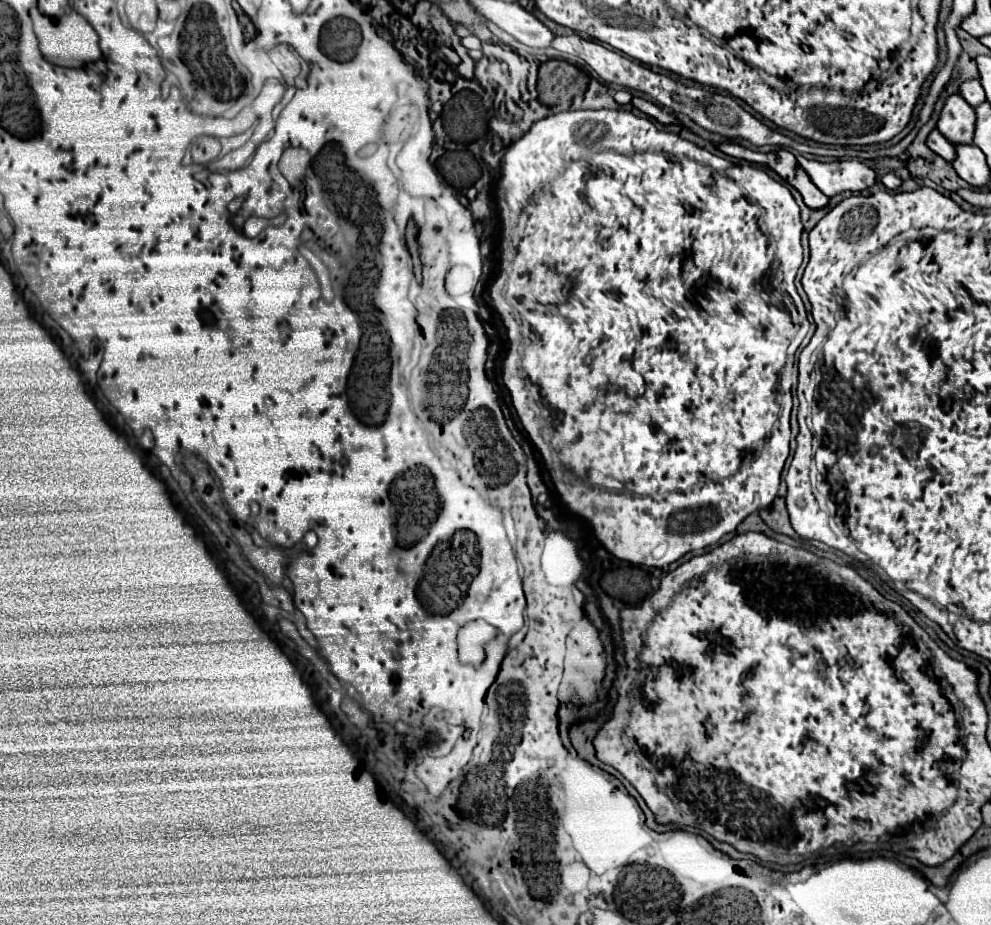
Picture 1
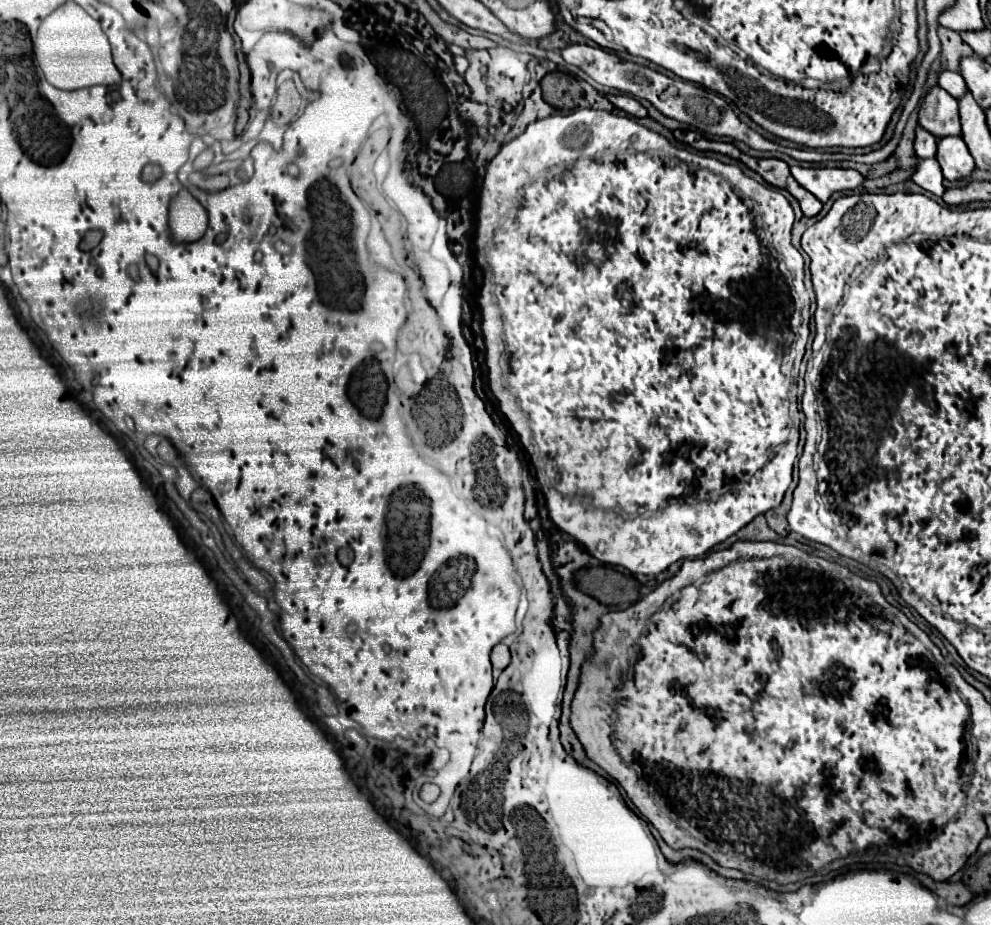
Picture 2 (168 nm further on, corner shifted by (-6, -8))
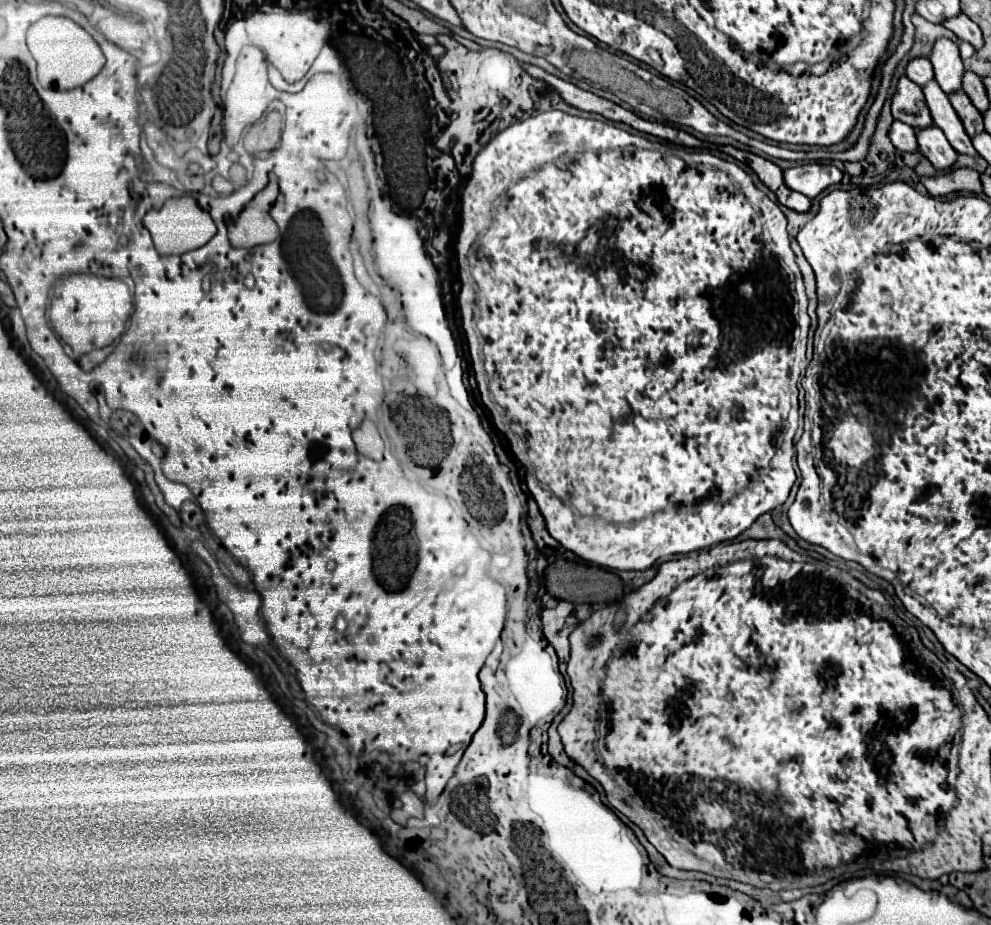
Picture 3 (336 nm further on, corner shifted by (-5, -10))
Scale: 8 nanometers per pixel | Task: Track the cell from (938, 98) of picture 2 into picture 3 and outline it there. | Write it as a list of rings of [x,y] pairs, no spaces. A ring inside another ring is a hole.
[[[907,77],[899,79],[897,93],[893,95],[891,111],[897,121],[903,121],[903,123],[911,125],[913,129],[923,129],[923,127],[935,125],[931,119],[931,113],[927,111],[921,87],[917,83],[911,83]]]

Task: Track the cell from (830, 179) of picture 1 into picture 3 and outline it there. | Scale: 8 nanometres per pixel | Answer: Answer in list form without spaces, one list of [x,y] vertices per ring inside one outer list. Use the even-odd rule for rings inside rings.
[[[807,163],[807,165],[797,165],[785,171],[787,187],[807,195],[809,199],[815,199],[827,187],[841,183],[841,179],[843,179],[843,171],[837,169],[835,165]]]

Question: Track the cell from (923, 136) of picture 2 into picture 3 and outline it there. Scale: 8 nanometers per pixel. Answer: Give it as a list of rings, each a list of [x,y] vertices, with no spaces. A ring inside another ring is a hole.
[[[895,121],[889,133],[891,133],[893,145],[895,145],[899,151],[909,151],[909,153],[913,153],[913,151],[919,149],[919,143],[917,143],[917,139],[915,139],[915,129],[913,129],[913,127],[909,127],[909,125],[901,123],[901,121]]]

